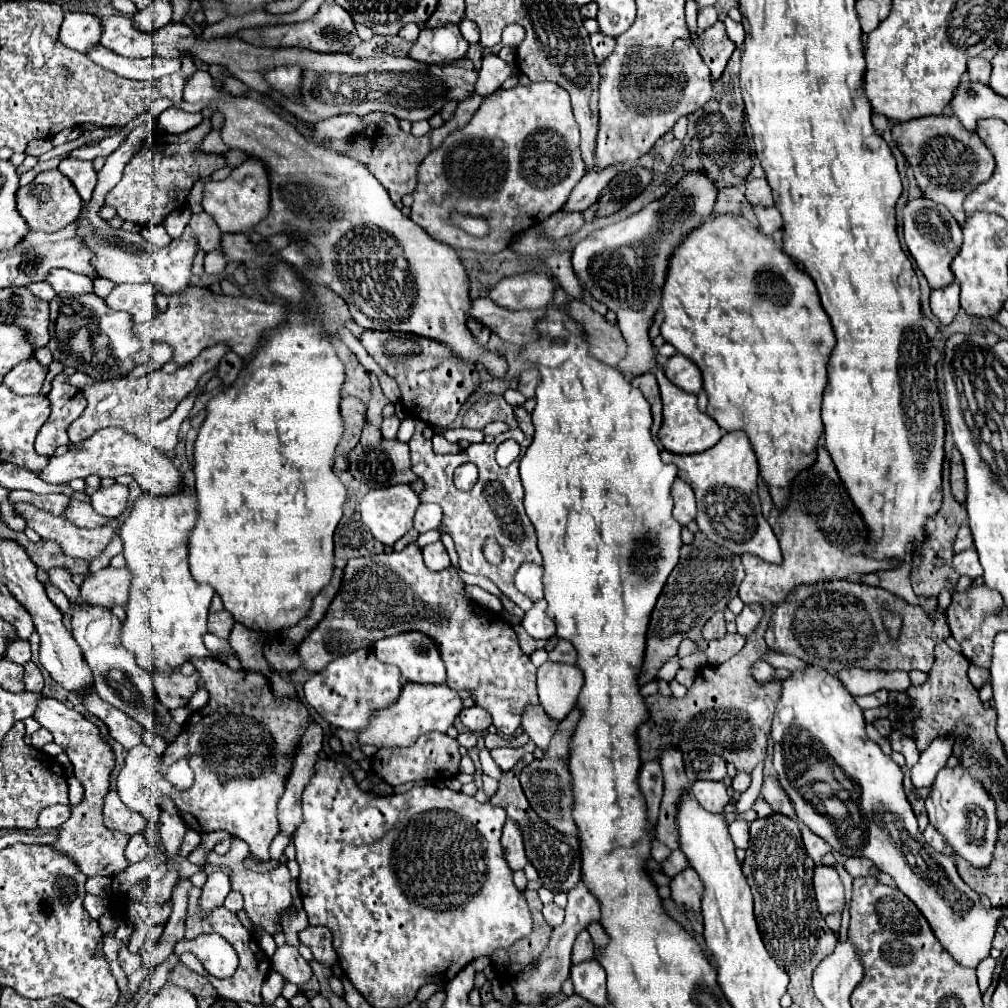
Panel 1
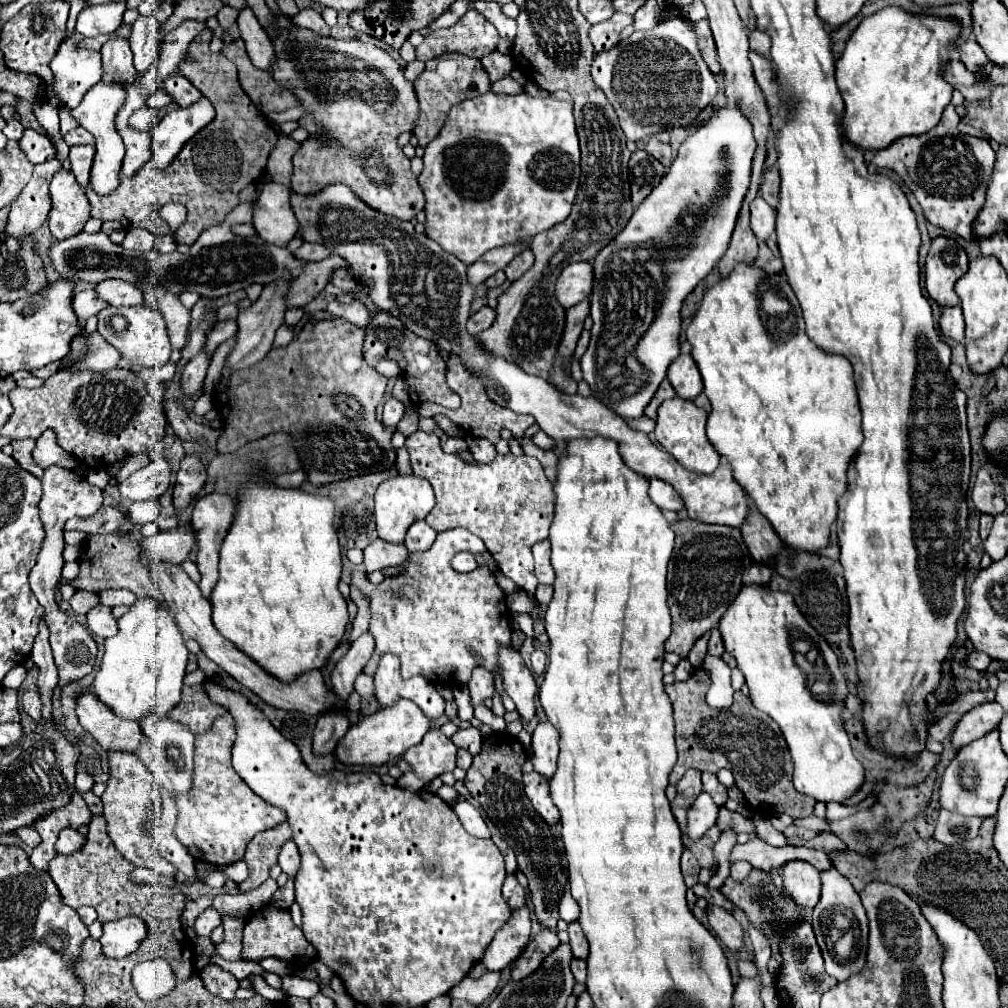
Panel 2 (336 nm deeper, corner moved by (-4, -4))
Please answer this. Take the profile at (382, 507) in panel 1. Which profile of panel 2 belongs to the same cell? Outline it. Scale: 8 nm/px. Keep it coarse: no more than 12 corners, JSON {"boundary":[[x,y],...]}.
{"boundary":[[397,475],[375,491],[379,537],[403,543],[435,505],[421,477]]}

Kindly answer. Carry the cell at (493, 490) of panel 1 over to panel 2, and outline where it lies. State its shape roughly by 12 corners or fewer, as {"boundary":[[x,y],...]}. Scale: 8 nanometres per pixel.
{"boundary":[[409,435],[413,473],[437,497],[437,533],[477,535],[533,595],[531,547],[547,537],[553,489],[535,457],[491,463]]}

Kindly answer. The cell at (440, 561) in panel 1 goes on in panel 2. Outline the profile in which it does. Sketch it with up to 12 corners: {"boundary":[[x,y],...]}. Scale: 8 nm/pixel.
{"boundary":[[457,553],[451,565],[459,573],[469,573],[477,567],[471,553]]}

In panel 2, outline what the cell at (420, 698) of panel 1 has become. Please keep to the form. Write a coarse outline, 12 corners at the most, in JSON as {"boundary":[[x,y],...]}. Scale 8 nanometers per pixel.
{"boundary":[[409,699],[363,717],[337,743],[345,765],[383,765],[431,719]]}

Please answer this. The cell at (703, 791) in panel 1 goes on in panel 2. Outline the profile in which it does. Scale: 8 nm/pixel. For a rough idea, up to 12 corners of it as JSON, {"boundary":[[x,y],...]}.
{"boundary":[[701,793],[689,809],[689,837],[703,837],[719,817],[719,805]]}

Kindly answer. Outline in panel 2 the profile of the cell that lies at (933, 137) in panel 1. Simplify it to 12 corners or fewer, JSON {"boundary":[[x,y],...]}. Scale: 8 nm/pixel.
{"boundary":[[955,107],[873,163],[901,175],[939,229],[971,239],[995,151]]}

